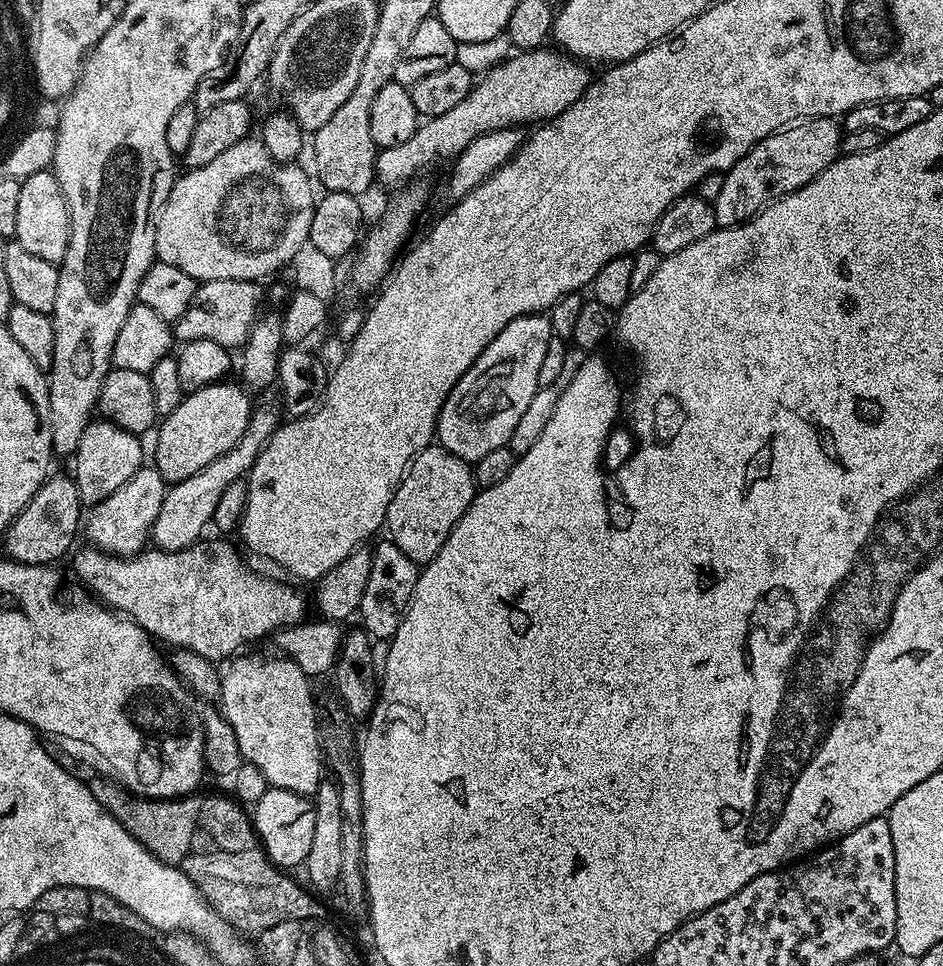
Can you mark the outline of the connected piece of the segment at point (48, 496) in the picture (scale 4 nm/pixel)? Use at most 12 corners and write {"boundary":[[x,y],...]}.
{"boundary":[[49,475],[2,537],[7,559],[55,565],[73,551],[82,505]]}

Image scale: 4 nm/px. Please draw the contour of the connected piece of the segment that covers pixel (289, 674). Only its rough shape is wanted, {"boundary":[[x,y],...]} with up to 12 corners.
{"boundary":[[233,659],[219,702],[271,787],[322,782],[313,681]]}

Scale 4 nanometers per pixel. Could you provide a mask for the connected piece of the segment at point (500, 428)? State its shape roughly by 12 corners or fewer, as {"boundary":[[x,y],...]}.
{"boundary":[[547,315],[514,318],[458,378],[439,447],[505,447],[538,388]]}

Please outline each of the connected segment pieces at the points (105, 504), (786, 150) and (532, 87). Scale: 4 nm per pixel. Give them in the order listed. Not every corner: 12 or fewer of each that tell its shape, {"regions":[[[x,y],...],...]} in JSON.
{"regions":[[[141,466],[95,504],[86,532],[121,558],[149,543],[166,482]],[[805,118],[724,173],[716,222],[734,228],[806,186],[842,152],[842,128]],[[520,50],[447,114],[376,154],[391,190],[474,138],[553,120],[588,89],[587,63]]]}

